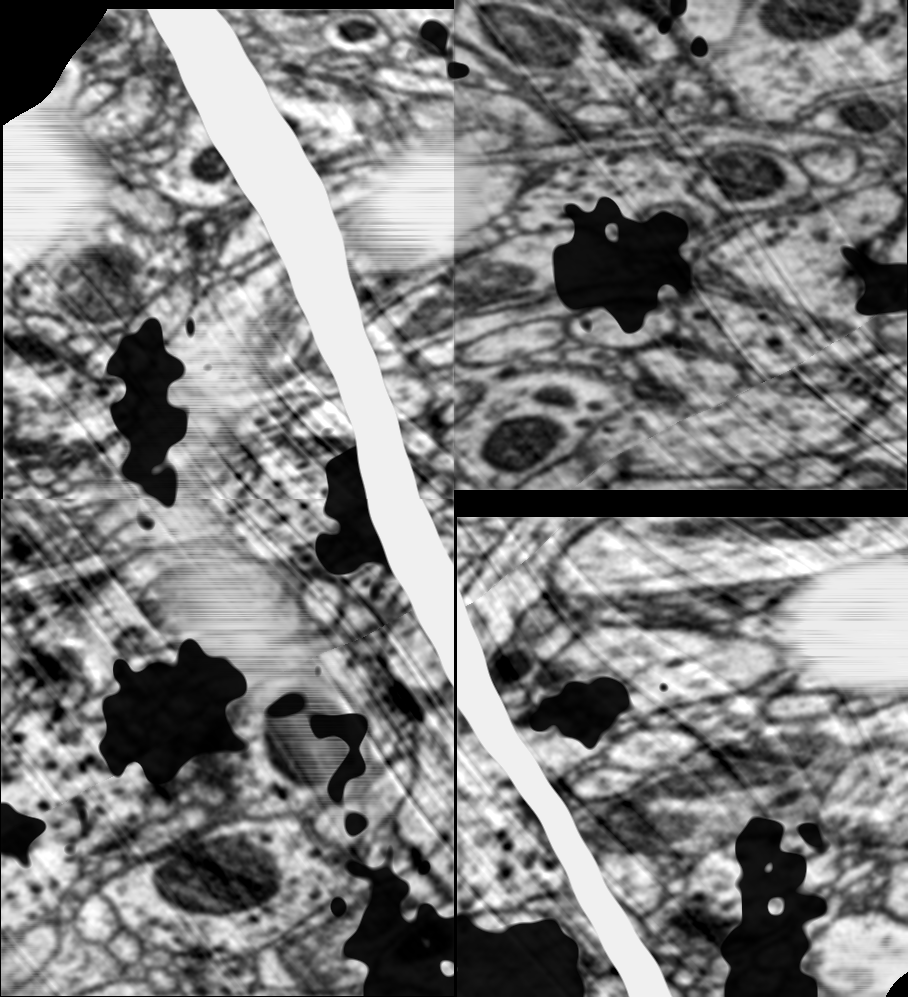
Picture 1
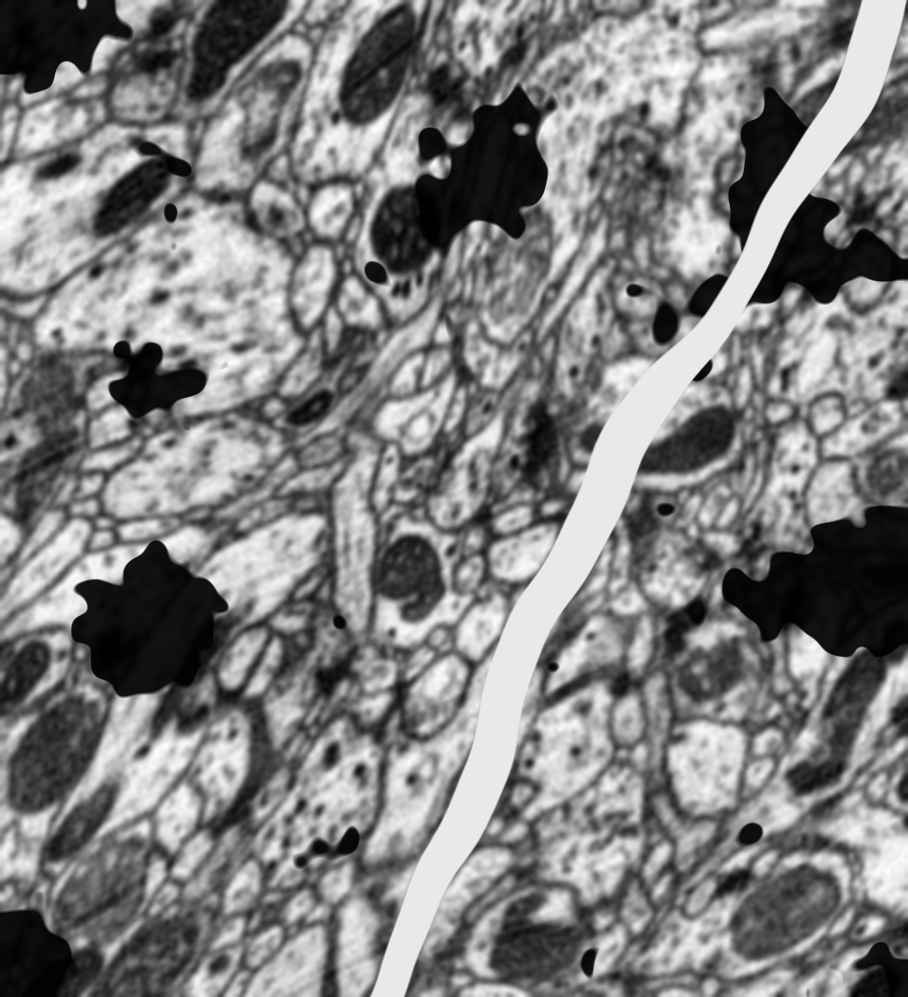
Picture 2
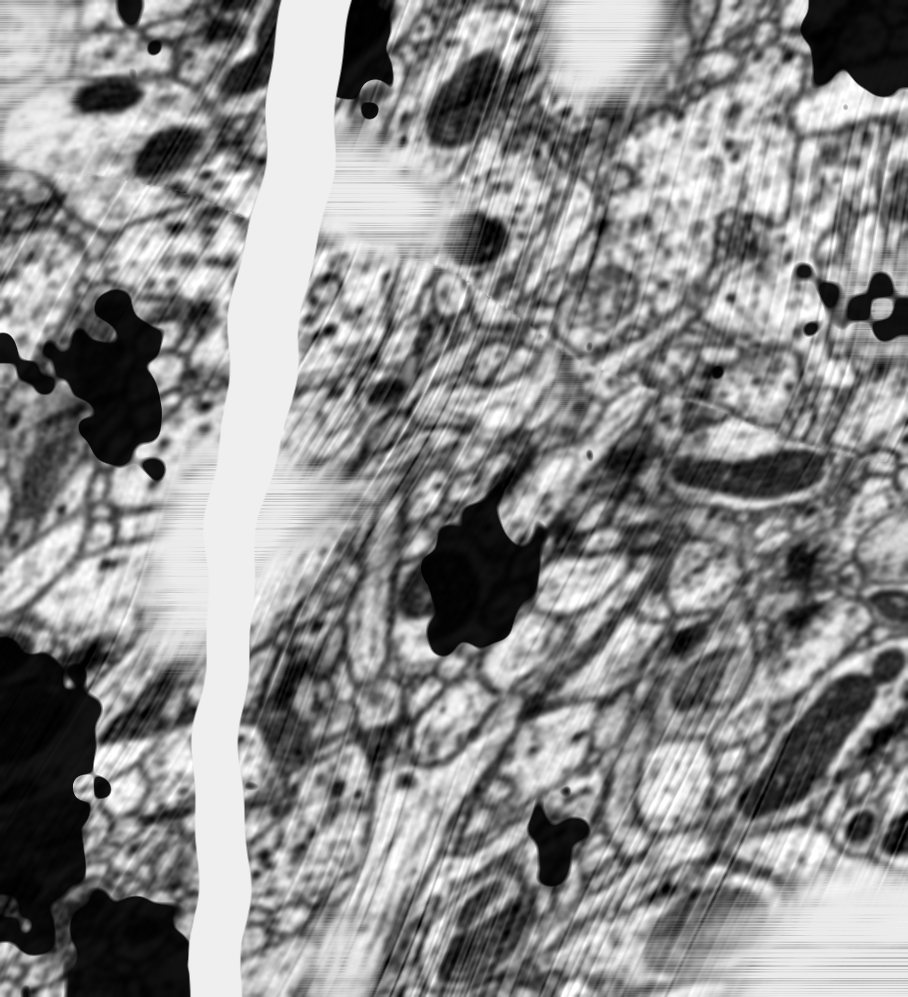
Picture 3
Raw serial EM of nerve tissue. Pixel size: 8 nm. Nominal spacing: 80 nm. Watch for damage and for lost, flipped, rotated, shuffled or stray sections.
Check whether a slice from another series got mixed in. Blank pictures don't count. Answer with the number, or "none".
none

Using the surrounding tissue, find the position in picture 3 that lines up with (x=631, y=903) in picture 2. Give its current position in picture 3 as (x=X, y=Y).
(x=560, y=898)

